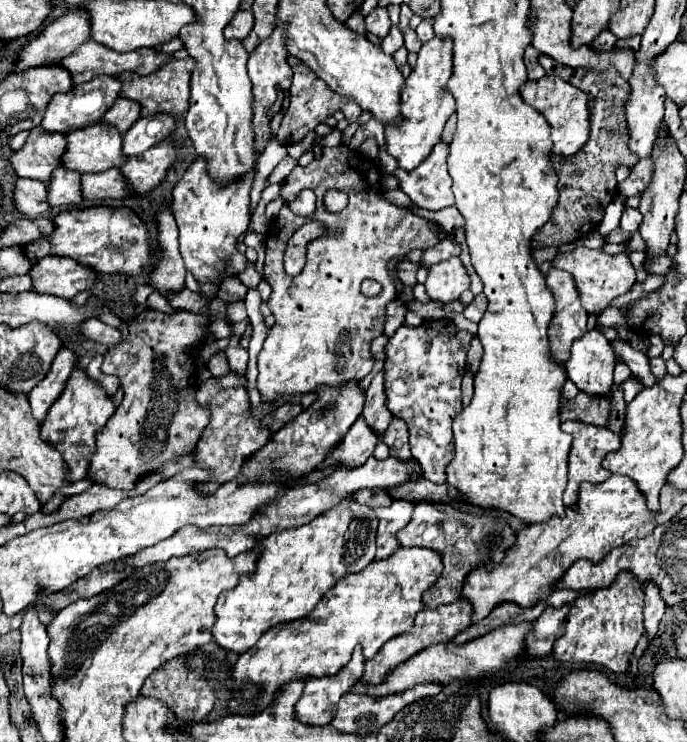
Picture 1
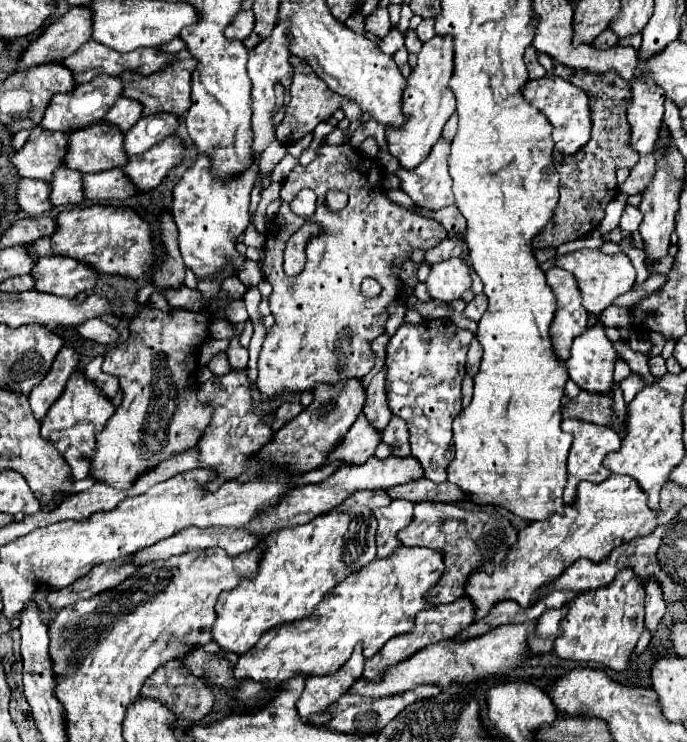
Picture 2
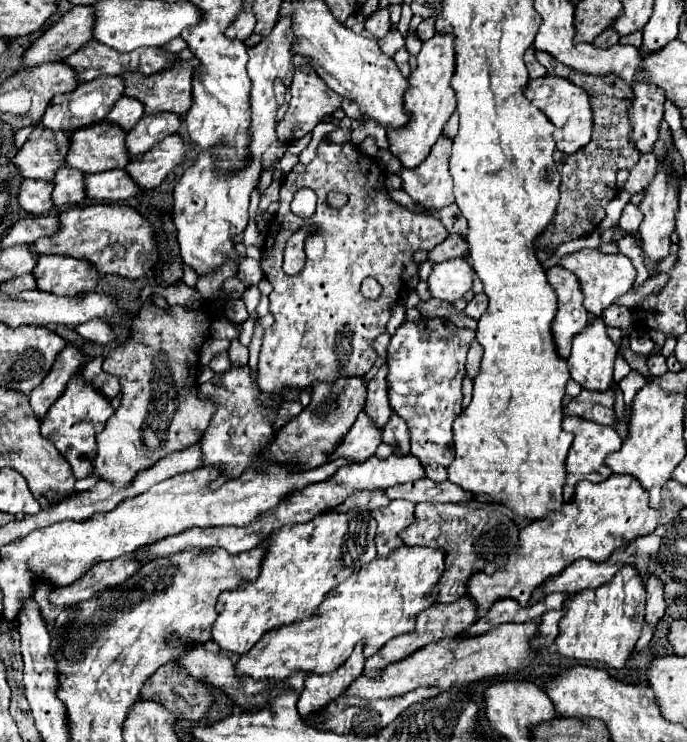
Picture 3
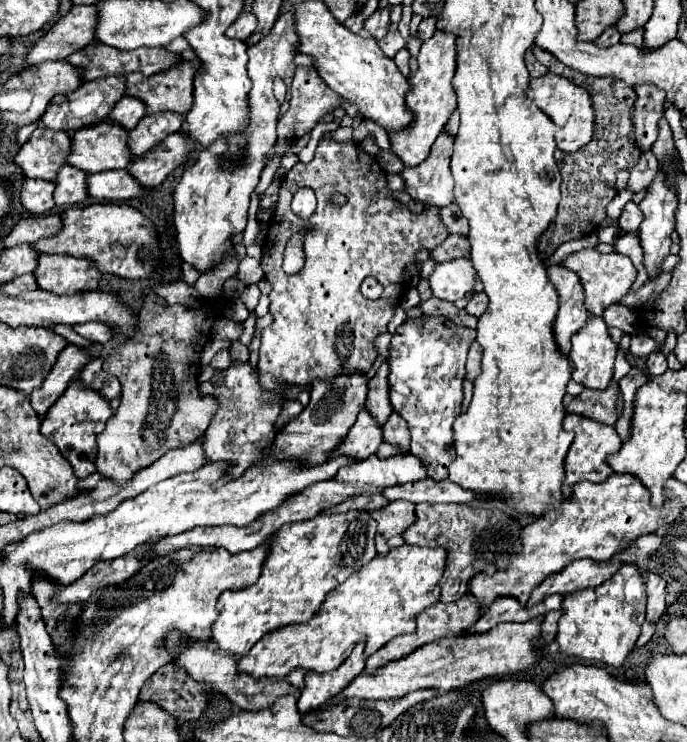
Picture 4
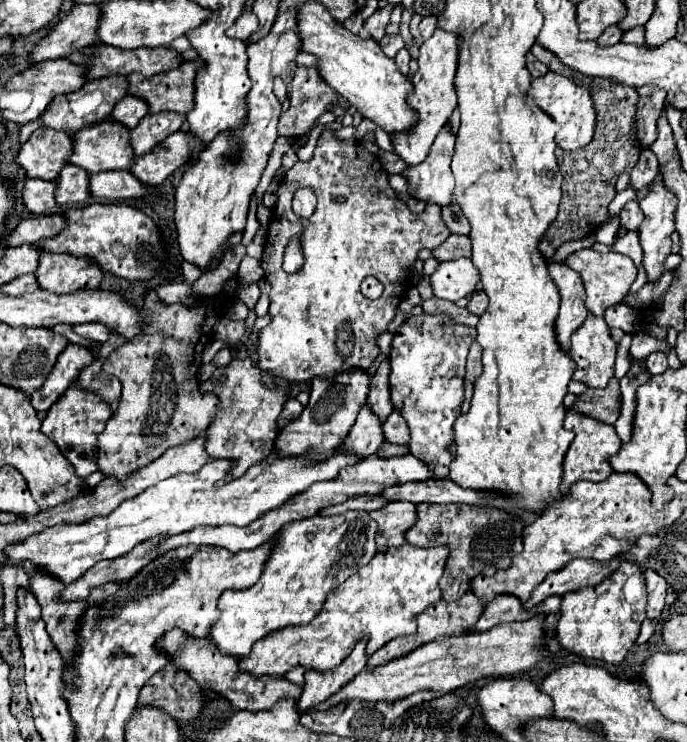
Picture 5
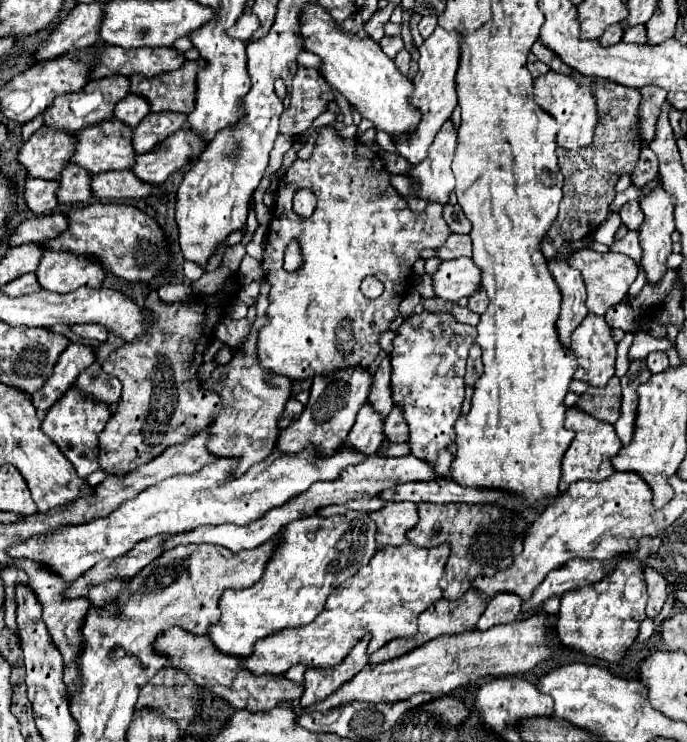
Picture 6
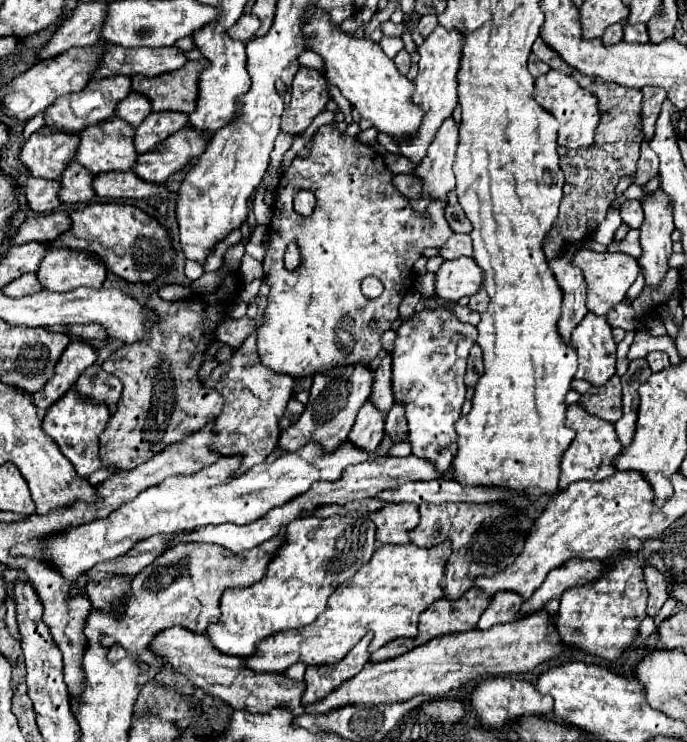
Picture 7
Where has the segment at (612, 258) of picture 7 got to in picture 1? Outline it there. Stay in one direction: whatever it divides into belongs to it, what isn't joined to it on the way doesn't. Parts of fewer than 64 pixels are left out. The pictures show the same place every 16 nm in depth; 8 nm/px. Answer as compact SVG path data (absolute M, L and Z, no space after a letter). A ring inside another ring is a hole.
M576 248L572 252L564 252L564 254L558 254L552 262L554 268L560 268L560 270L566 270L572 274L574 278L574 284L576 284L576 290L580 294L580 300L582 300L582 306L588 310L588 312L602 312L614 298L626 294L632 284L636 282L636 270L630 262L630 258L626 254L616 254L616 256L610 256L602 250L590 250L590 248Z

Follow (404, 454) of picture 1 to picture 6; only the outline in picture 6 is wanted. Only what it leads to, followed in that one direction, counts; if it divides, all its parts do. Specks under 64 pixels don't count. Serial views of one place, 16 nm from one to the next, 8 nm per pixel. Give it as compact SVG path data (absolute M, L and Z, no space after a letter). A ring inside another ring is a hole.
M394 406L390 416L384 420L384 434L390 442L396 442L396 444L404 444L408 442L408 424L402 416L402 408Z

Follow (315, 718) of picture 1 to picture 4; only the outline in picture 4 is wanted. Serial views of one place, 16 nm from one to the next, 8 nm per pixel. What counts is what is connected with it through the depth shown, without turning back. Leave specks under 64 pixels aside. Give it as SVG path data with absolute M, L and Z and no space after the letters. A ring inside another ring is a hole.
M356 644L350 658L334 672L306 674L306 686L298 698L298 712L302 716L308 716L310 712L320 710L322 704L338 696L364 670L364 662L364 644Z

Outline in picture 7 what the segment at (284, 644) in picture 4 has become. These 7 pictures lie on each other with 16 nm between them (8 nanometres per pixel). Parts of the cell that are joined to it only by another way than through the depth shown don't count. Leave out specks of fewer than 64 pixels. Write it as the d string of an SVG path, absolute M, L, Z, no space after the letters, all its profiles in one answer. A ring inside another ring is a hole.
M414 544L376 548L376 556L372 556L372 560L360 568L360 572L332 592L326 610L312 624L300 630L284 630L260 640L256 644L256 652L244 660L244 666L256 674L284 674L296 662L306 666L332 666L340 662L366 632L374 634L368 646L370 654L390 640L416 636L418 616L432 602L444 596L440 580L444 576L450 552L450 544L440 544L434 548L418 548Z

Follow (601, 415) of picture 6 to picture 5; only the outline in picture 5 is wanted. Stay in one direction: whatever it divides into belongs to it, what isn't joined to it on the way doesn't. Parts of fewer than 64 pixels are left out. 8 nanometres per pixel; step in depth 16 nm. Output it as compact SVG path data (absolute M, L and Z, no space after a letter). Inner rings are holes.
M612 378L612 384L608 384L608 388L604 388L604 390L586 388L567 410L586 414L604 424L614 424L620 416L618 398L620 398L620 386L618 386L618 380Z

